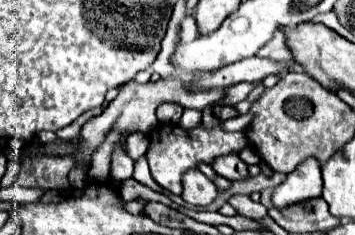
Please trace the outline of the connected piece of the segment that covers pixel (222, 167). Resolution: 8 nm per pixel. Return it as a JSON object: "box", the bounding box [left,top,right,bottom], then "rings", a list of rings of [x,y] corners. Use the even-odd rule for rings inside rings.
{"box":[212,153,248,181],"rings":[[[230,153],[230,155],[224,155],[224,157],[218,157],[214,163],[212,163],[214,171],[230,181],[242,181],[242,179],[248,179],[248,165],[238,157],[238,153]]]}

